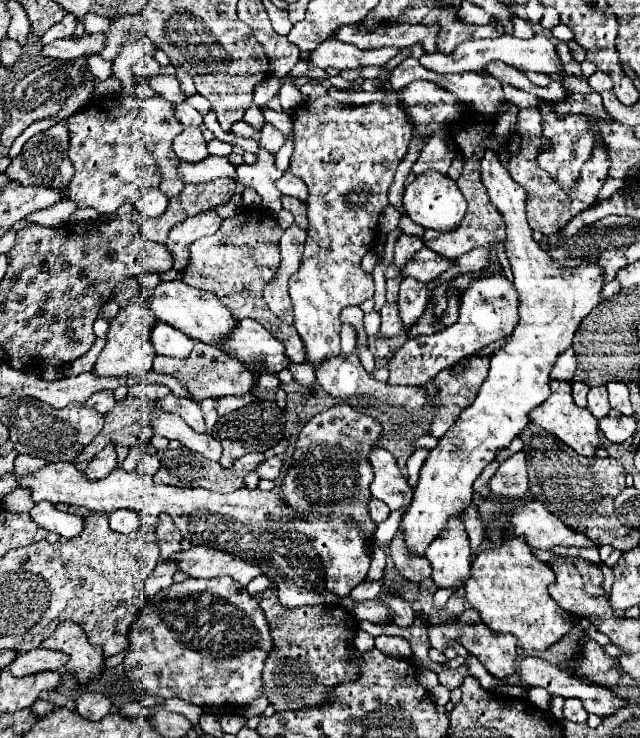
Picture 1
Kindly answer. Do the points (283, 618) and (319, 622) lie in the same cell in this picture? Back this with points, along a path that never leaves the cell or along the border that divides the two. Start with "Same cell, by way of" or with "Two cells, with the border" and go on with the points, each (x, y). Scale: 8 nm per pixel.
Same cell, by way of (301, 620)

